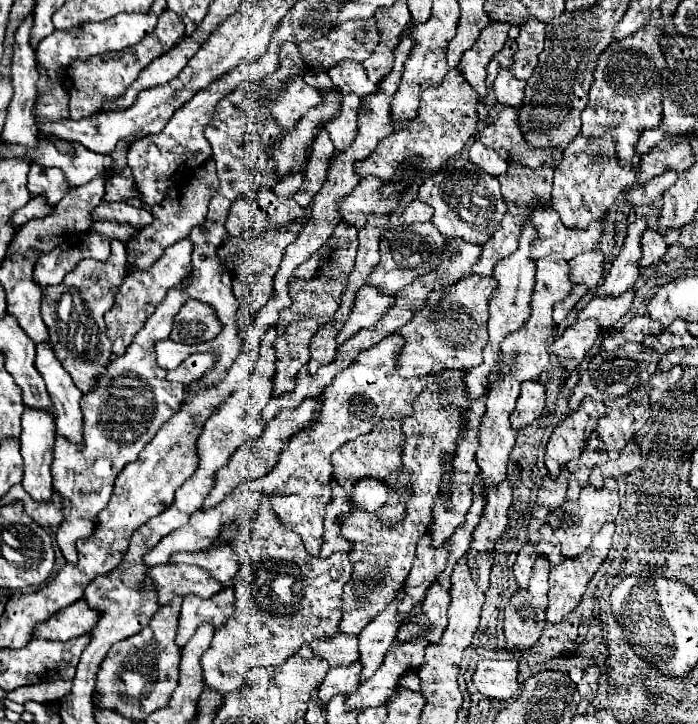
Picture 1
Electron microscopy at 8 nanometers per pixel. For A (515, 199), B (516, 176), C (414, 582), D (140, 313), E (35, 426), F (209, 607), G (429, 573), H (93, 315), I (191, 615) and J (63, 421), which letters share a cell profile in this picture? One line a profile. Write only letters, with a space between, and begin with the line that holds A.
A B
C G
D
E
F I
H
J

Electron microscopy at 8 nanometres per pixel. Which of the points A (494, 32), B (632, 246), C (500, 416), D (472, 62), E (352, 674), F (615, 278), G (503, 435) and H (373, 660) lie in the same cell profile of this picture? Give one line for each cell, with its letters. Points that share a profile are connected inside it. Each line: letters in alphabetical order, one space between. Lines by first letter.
A D
B F
C G
E
H

